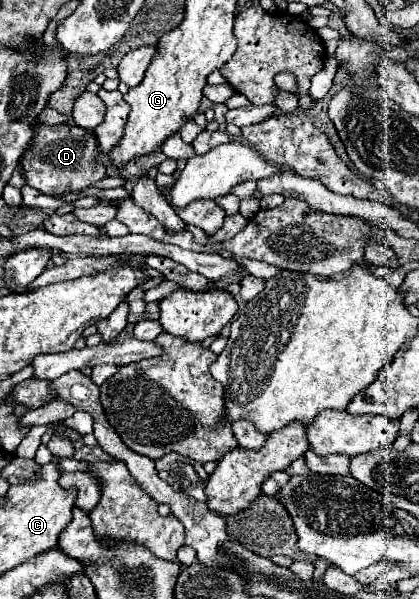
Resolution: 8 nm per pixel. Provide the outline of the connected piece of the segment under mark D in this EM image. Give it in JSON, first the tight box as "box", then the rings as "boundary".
{"box":[19,122,107,196],"boundary":[[[37,122],[35,136],[27,146],[19,166],[27,176],[27,184],[47,196],[59,196],[63,192],[81,192],[91,184],[107,178],[105,166],[99,162],[99,150],[93,132],[69,124],[41,126]]]}

